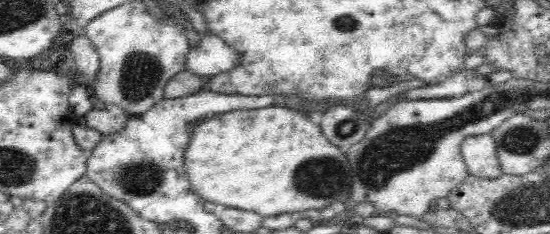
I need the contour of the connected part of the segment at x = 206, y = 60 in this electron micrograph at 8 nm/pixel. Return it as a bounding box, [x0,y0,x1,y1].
[184,37,236,76]

